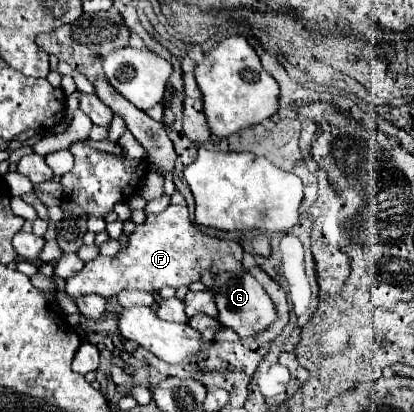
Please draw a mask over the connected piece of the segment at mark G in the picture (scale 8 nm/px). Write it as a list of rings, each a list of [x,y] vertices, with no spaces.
[[[247,271],[245,273],[217,275],[215,285],[211,287],[211,291],[215,295],[215,303],[217,303],[217,309],[219,309],[221,325],[233,329],[239,337],[257,335],[257,333],[265,331],[277,319],[277,309],[275,309],[271,297],[255,281],[255,277],[251,277]]]

